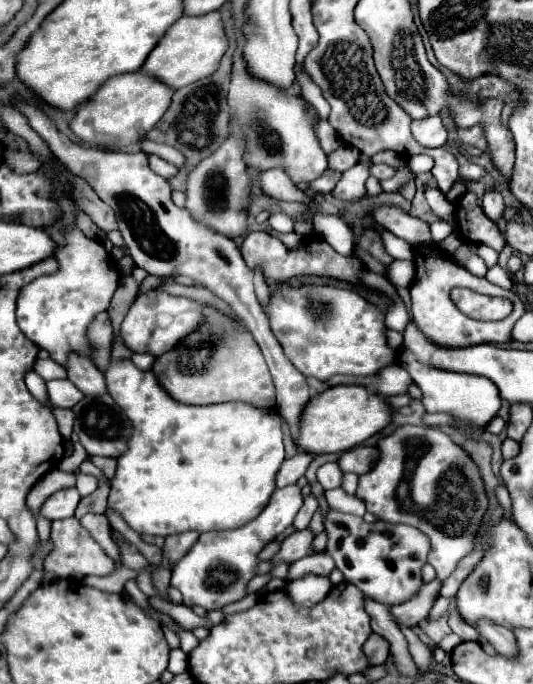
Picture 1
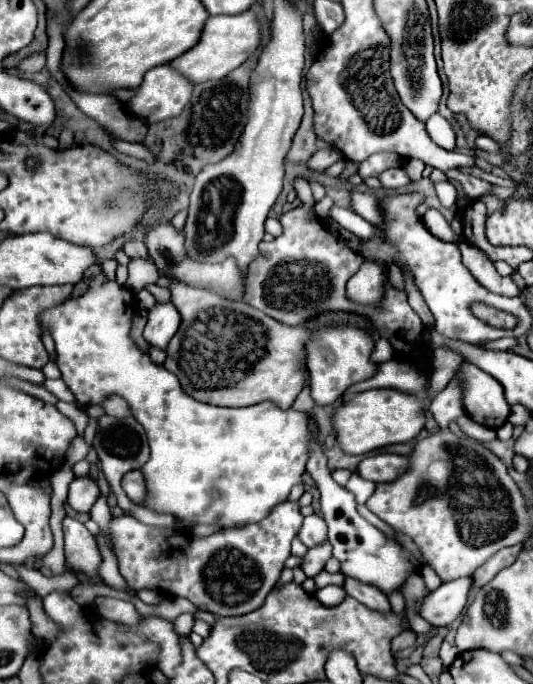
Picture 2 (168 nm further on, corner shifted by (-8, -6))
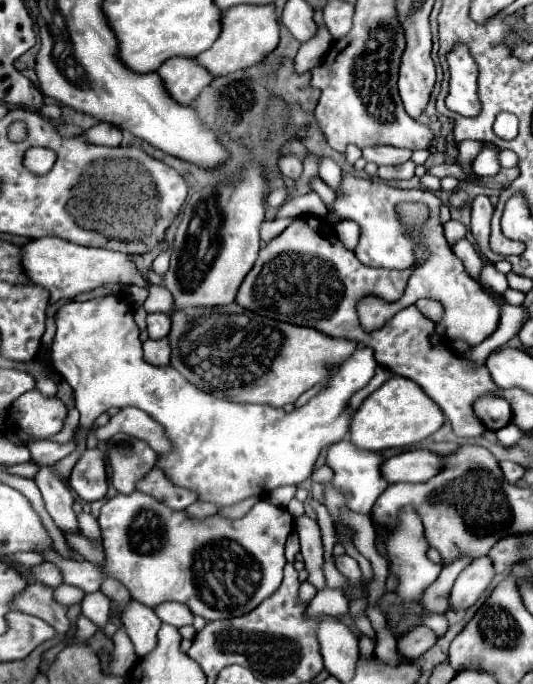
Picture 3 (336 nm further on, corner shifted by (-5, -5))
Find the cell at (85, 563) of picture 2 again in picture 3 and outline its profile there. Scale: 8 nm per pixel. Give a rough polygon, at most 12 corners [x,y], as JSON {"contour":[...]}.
{"contour":[[51,467],[35,483],[45,509],[63,533],[79,533],[71,489]]}

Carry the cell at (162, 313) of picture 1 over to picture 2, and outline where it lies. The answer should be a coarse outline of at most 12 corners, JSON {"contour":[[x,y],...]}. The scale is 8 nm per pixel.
{"contour":[[156,304],[144,338],[166,348],[180,326],[172,304]]}

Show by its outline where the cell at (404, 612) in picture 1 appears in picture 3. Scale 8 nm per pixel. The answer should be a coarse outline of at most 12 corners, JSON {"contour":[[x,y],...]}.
{"contour":[[475,559],[453,585],[451,611],[471,607],[493,579],[491,559]]}

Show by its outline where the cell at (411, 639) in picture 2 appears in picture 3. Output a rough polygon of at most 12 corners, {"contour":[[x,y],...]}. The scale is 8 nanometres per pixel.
{"contour":[[419,625],[397,639],[407,659],[423,655],[437,641],[429,627]]}

